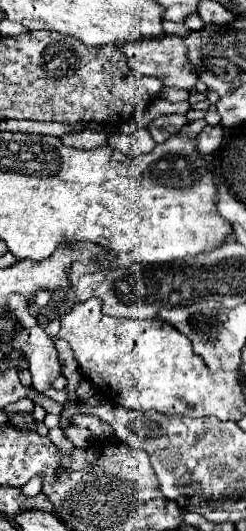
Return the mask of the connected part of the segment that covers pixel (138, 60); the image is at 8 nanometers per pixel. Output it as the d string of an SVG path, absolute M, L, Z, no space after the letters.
M165 36L161 40L139 40L121 46L129 58L129 66L139 74L157 76L165 86L193 90L197 70L187 58L185 44L179 36Z

